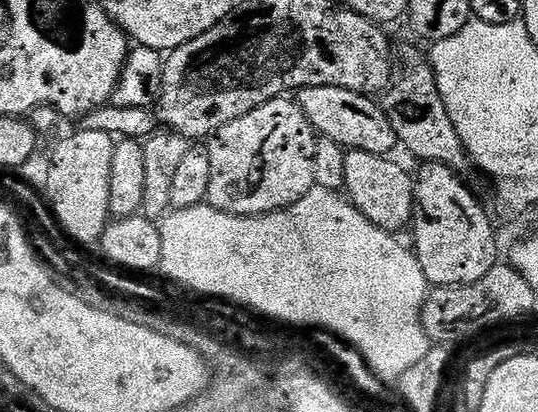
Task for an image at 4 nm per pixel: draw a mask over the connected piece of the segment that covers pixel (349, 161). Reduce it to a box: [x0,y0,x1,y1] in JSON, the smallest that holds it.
[343,150,417,234]

